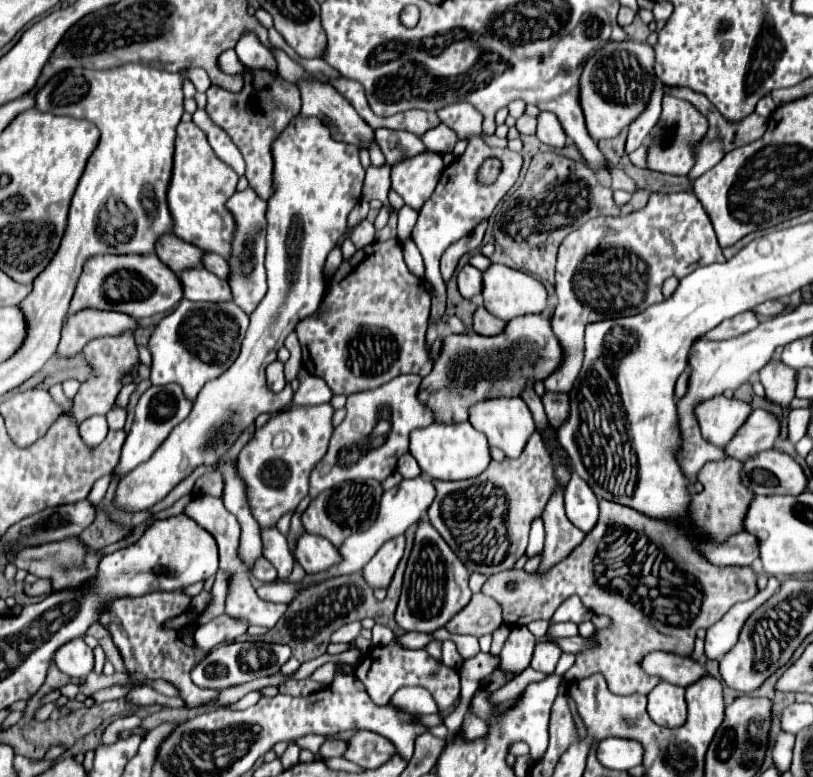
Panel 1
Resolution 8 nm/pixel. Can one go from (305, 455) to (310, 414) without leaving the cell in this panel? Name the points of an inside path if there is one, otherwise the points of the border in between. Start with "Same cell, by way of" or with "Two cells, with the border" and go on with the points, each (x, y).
Same cell, by way of (313, 435)

